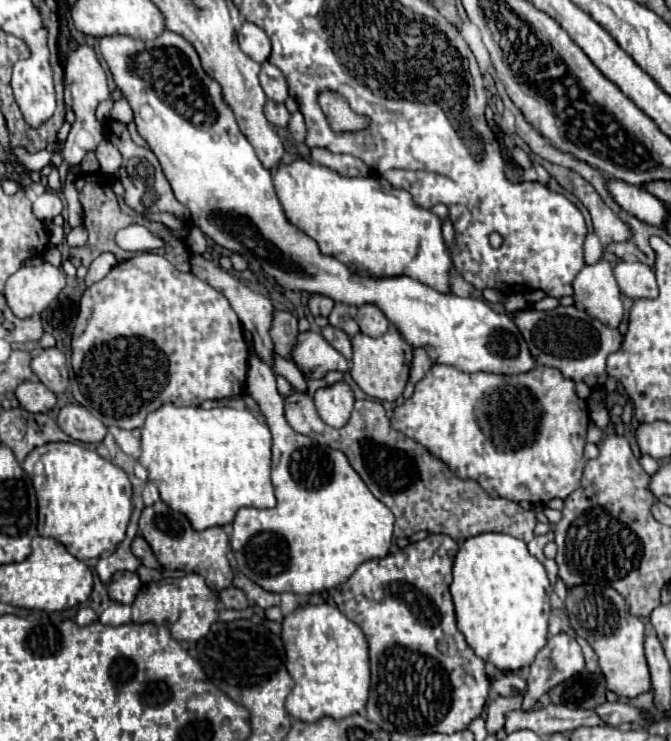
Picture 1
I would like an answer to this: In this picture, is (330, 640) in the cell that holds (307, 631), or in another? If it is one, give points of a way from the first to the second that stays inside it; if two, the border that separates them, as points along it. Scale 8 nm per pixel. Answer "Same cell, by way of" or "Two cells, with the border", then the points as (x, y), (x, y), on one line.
Same cell, by way of (304, 643), (318, 659), (329, 646)

